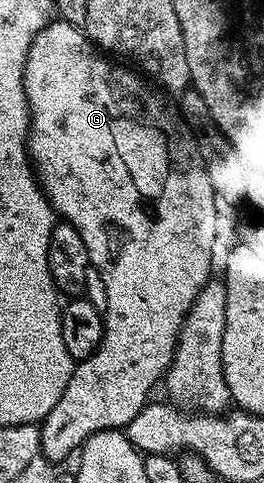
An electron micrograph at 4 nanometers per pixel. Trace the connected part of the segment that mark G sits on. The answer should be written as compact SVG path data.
M52 21L33 37L33 45L29 45L27 60L23 66L23 88L27 104L31 110L31 130L27 133L27 153L33 164L35 178L39 181L47 200L60 220L69 222L77 233L81 233L81 241L85 241L87 258L90 266L96 267L101 273L101 281L105 281L105 301L107 310L102 312L101 322L103 334L99 340L99 347L88 359L78 360L69 377L69 385L65 385L65 393L49 413L39 427L41 443L39 450L42 458L51 463L59 463L67 459L82 448L85 440L98 431L114 431L126 429L129 421L141 413L141 409L149 402L151 390L155 382L162 380L167 374L167 366L175 352L175 341L179 337L179 330L183 319L187 316L187 310L191 308L191 302L197 297L197 293L203 288L207 279L212 276L211 254L215 251L215 230L219 227L219 211L217 200L213 193L213 185L209 185L209 176L205 173L205 165L201 161L199 147L195 143L191 132L187 130L178 110L171 107L162 99L154 86L148 85L134 70L126 71L118 67L106 54L100 53L95 44L87 38L84 28L74 27L62 21Z

